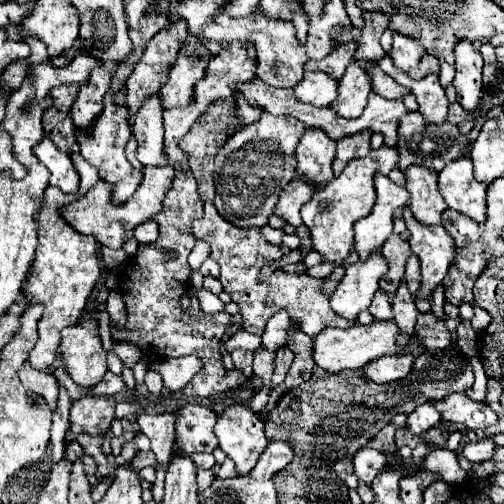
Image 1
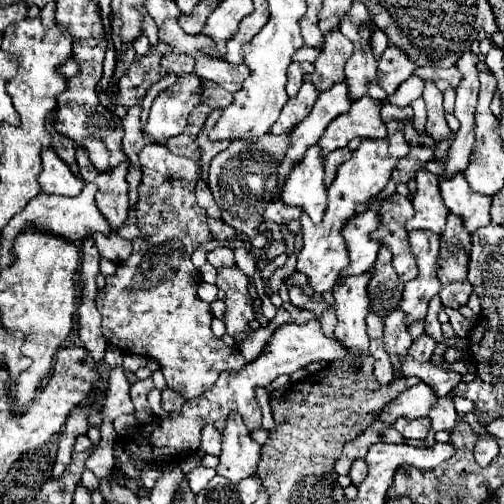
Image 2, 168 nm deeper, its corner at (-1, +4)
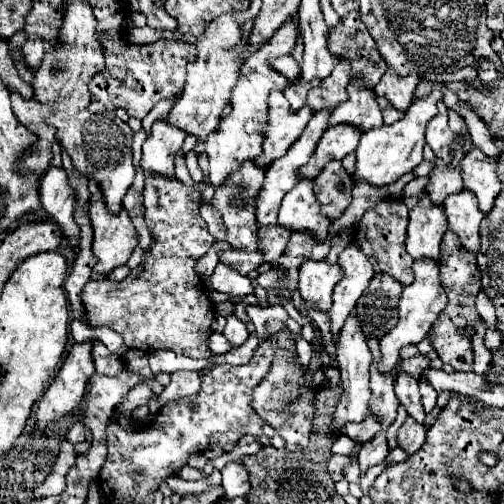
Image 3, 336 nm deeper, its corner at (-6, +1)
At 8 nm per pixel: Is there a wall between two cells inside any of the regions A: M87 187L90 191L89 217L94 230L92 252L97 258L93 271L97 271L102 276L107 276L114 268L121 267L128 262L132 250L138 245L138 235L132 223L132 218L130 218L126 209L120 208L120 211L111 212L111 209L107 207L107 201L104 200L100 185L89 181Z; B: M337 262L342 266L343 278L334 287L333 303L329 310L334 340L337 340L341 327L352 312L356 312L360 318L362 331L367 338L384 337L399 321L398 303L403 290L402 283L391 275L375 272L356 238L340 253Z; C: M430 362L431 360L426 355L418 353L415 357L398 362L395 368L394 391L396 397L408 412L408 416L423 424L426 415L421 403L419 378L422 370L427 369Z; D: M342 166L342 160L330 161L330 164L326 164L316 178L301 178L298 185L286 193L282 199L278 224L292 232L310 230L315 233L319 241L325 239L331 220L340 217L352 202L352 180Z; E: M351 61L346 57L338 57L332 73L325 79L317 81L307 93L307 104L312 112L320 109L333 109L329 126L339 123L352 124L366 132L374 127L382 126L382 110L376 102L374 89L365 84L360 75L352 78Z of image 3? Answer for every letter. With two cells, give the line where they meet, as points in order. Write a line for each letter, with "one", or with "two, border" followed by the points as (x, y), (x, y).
A: one
B: two, border (375, 272), (357, 299), (355, 311)
C: two, border (402, 362), (400, 368), (418, 380)
D: two, border (314, 178), (313, 190), (320, 202), (320, 209), (330, 220)
E: two, border (351, 77), (346, 86), (346, 99), (333, 109)

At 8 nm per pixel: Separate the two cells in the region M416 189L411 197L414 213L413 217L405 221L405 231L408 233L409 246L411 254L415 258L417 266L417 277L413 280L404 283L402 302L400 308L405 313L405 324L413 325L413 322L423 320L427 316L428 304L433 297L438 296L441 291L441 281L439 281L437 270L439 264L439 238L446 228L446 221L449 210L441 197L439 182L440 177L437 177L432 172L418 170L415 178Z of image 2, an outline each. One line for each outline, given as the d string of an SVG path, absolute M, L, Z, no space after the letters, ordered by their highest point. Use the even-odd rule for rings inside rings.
M421 167L414 179L416 189L411 197L414 213L412 218L405 221L405 231L424 230L432 234L443 234L450 213L441 197L440 177Z
M417 230L408 233L408 237L418 273L416 278L404 283L400 308L405 313L405 324L410 326L425 319L429 301L441 291L437 275L440 235Z

